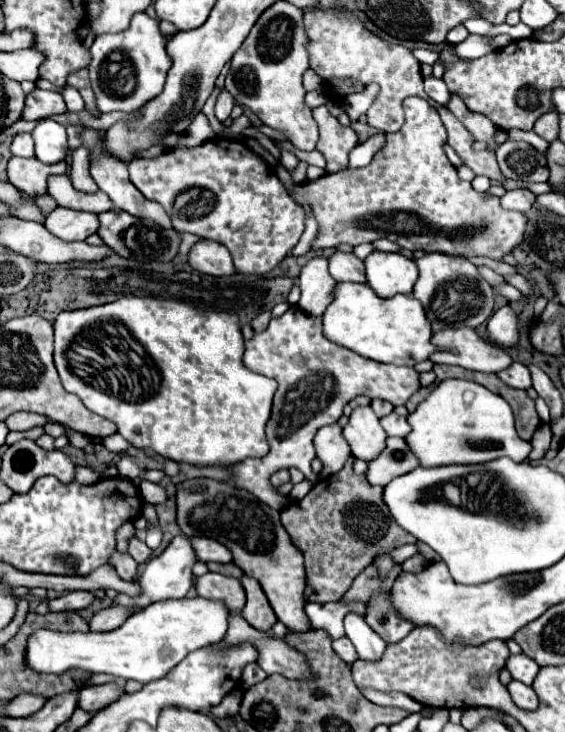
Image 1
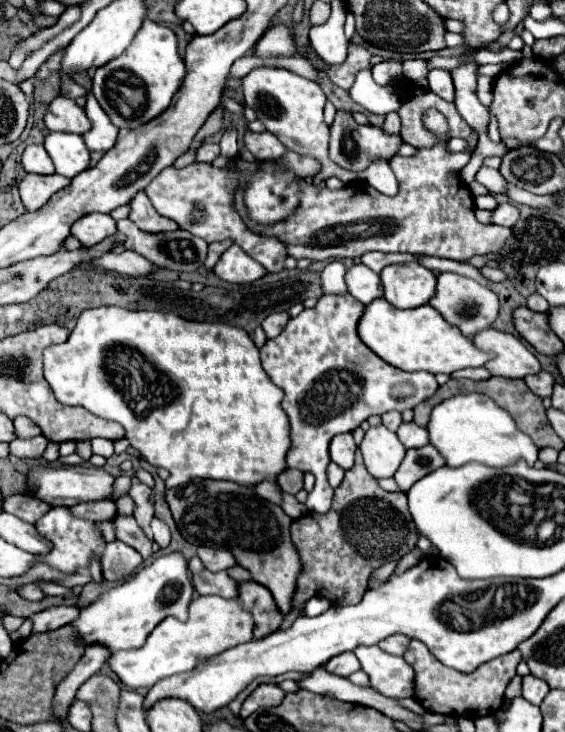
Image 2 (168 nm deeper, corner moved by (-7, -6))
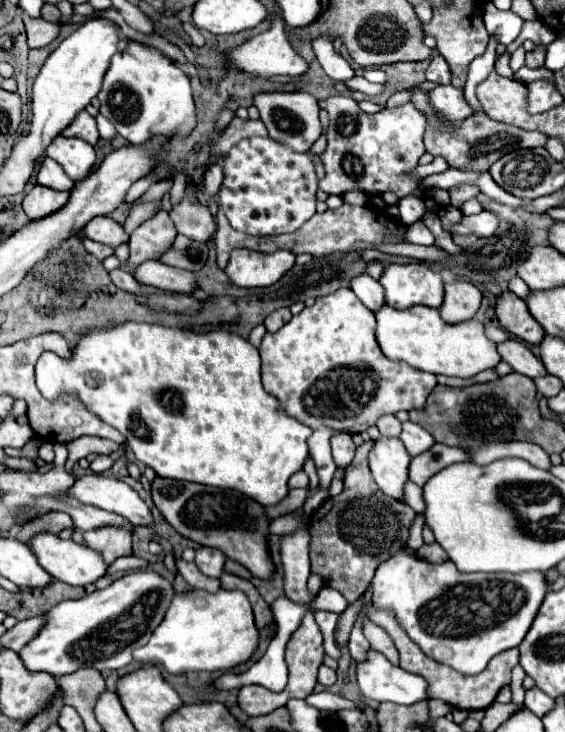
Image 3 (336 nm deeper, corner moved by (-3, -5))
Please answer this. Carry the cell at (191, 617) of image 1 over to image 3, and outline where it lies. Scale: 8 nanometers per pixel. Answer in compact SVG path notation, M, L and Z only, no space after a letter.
M190 589L172 599L164 621L152 633L150 641L144 647L134 651L134 663L158 665L172 675L182 675L182 673L190 673L190 671L222 673L222 671L228 671L228 669L248 661L252 657L256 645L258 645L258 629L254 625L250 601L246 599L246 595L242 591L220 589L218 593L208 593L208 591Z

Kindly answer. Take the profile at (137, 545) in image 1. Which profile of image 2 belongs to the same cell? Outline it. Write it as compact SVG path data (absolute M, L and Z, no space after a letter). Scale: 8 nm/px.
M114 514L112 522L114 522L114 532L116 532L118 540L122 540L128 546L136 548L142 554L142 558L148 558L152 554L152 540L146 538L142 528L136 524L134 516L118 516L118 514Z

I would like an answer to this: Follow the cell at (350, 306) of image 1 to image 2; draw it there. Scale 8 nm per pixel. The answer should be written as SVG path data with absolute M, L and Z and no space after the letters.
M384 298L374 300L368 304L364 316L358 322L358 334L362 342L368 348L374 348L374 352L386 360L388 364L400 368L400 370L426 370L430 374L452 374L462 368L478 368L484 366L492 356L488 352L482 352L474 346L472 338L458 332L458 328L450 326L438 310L434 310L430 304L422 308L412 310L398 310L392 304L388 304Z

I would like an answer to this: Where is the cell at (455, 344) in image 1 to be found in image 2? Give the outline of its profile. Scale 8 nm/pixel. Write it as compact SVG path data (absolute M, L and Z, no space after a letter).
M486 328L474 336L474 344L484 352L494 352L496 356L486 364L492 376L504 378L526 378L540 372L538 358L512 334Z

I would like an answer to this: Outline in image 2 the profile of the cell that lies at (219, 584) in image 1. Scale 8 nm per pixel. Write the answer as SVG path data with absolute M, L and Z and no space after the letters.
M200 572L192 576L198 594L216 594L222 598L238 598L238 584L226 572Z

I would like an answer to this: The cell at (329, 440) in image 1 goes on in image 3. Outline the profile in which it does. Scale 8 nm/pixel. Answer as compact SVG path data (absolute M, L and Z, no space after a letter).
M336 433L330 439L330 445L332 445L332 457L334 457L336 467L344 469L352 461L352 457L354 457L356 445L352 443L352 437L348 433Z

